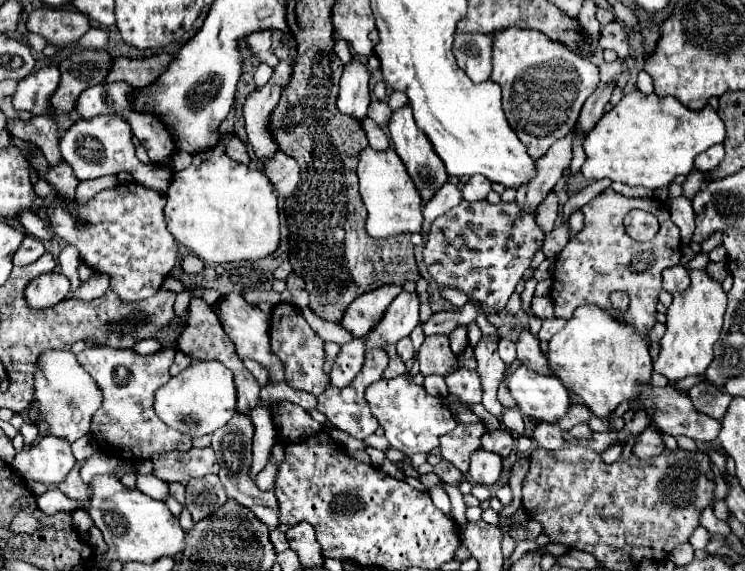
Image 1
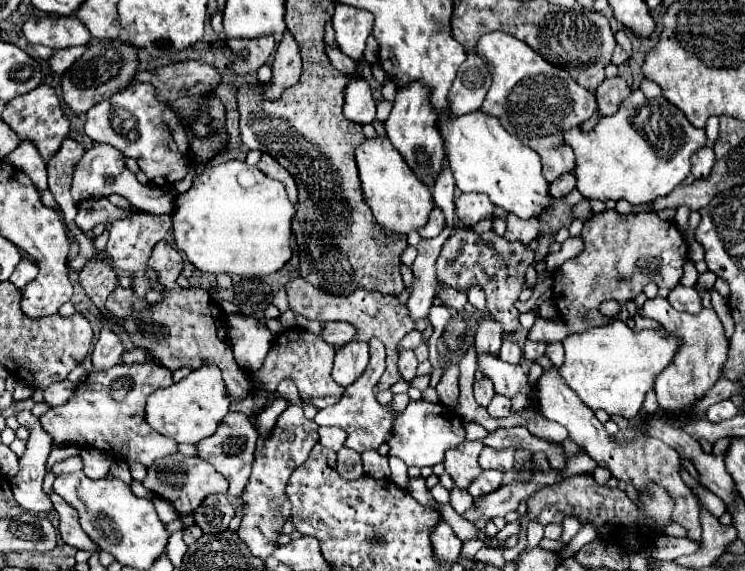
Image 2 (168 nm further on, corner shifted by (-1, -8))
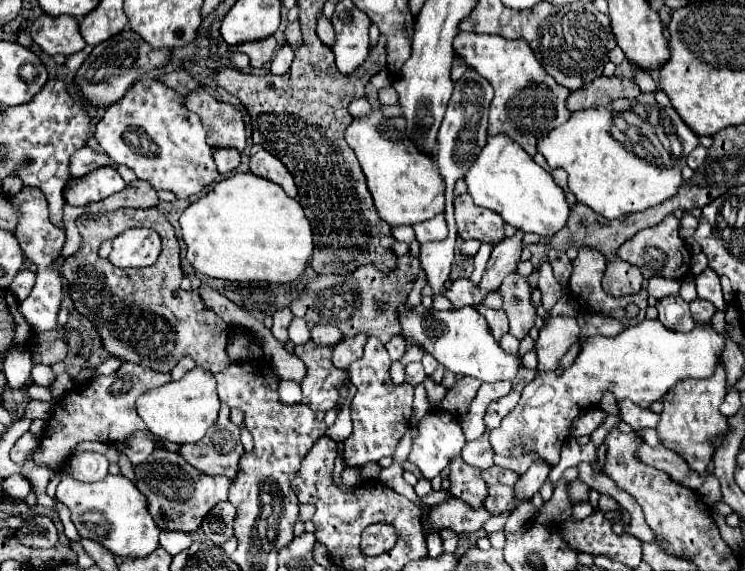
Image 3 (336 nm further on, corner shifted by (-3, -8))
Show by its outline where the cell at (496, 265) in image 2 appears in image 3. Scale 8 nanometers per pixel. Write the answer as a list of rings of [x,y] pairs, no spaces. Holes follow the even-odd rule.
[[[518,271],[510,273],[504,279],[504,285],[500,285],[500,291],[496,293],[500,293],[504,301],[504,311],[510,321],[510,335],[514,335],[516,339],[522,339],[536,319],[534,305],[530,305],[532,289],[530,289],[528,277],[518,275]]]

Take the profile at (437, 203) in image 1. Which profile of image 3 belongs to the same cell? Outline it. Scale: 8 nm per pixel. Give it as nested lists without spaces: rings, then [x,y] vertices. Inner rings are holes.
[[[436,215],[434,219],[422,221],[414,225],[416,231],[416,239],[418,243],[428,243],[428,241],[442,241],[444,237],[448,237],[448,227],[444,221],[444,215]]]

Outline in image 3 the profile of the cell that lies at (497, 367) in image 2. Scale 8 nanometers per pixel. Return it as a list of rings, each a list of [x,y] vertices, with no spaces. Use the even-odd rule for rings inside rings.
[[[422,305],[416,309],[402,307],[400,309],[402,335],[410,341],[418,341],[424,351],[432,353],[438,363],[442,363],[448,371],[456,375],[470,375],[480,381],[496,383],[496,381],[514,381],[520,369],[520,357],[508,355],[494,341],[484,317],[474,307],[450,309],[450,311],[434,311],[424,309]]]

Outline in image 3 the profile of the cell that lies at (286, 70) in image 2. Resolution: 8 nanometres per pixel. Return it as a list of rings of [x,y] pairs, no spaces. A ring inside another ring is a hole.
[[[294,21],[294,23],[288,23],[286,31],[284,31],[284,37],[286,37],[286,43],[296,51],[300,45],[302,45],[302,33],[300,33],[300,23]]]

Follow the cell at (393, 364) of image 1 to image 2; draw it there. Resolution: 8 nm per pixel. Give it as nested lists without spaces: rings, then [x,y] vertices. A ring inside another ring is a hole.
[[[296,277],[286,285],[286,293],[288,293],[288,303],[290,303],[290,311],[294,311],[296,315],[302,315],[306,319],[314,319],[320,323],[326,321],[344,321],[350,323],[356,329],[356,339],[372,339],[378,337],[384,345],[386,345],[386,353],[388,353],[388,367],[378,383],[378,387],[390,389],[394,383],[398,383],[402,377],[396,369],[396,345],[398,341],[410,333],[414,329],[414,321],[410,319],[408,307],[402,305],[396,295],[382,295],[382,293],[370,293],[366,289],[356,289],[352,295],[330,295],[326,291],[320,291],[318,287],[310,285],[304,277]]]

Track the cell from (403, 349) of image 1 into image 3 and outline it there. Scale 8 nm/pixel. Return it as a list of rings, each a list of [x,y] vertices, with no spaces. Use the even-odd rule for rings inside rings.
[[[408,363],[408,365],[406,365],[406,383],[418,385],[418,383],[422,383],[424,375],[426,375],[426,373],[424,373],[422,363]]]

